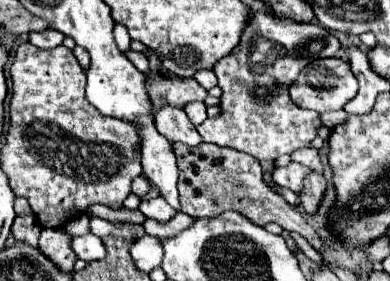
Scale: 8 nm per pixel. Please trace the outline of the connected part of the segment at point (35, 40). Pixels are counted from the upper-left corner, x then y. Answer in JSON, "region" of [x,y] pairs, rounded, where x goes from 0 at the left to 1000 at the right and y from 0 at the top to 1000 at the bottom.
{"region":[[[110,107],[110,114],[79,114],[74,121],[74,149],[105,178],[126,178],[141,171],[162,149],[162,121],[151,107]]]}

